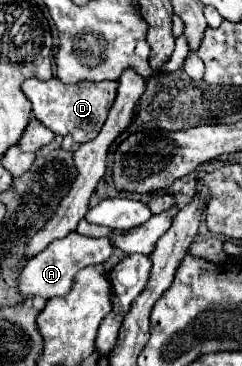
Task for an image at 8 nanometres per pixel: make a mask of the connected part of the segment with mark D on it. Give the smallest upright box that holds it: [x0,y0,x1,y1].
[22,78,116,144]

